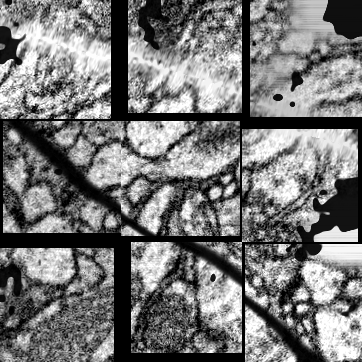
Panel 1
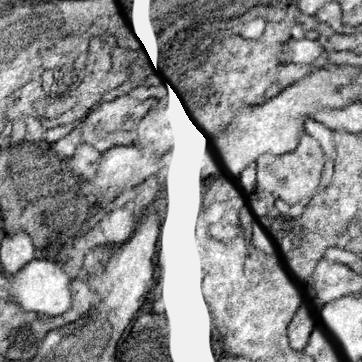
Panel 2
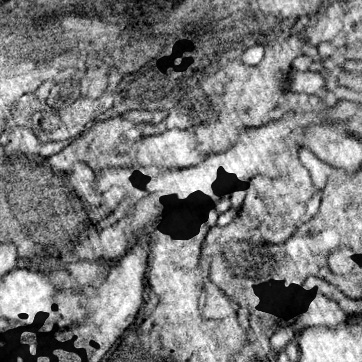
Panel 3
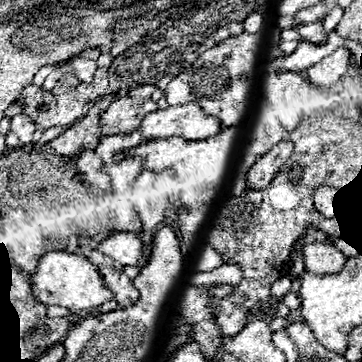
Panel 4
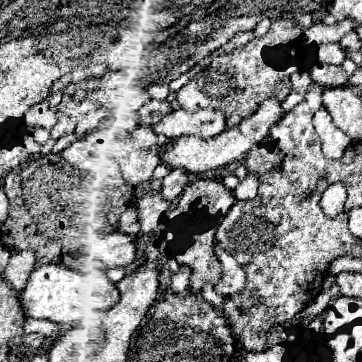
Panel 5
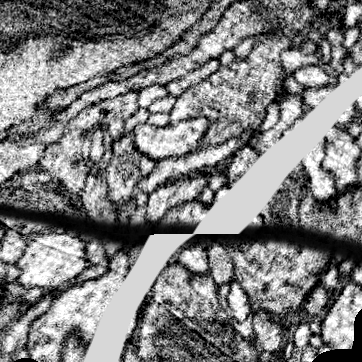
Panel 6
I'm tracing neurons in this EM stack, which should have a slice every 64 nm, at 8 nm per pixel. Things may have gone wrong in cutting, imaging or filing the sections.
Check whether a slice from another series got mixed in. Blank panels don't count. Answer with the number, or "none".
none

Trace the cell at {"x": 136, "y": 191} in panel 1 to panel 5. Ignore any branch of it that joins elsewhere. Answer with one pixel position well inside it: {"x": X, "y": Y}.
{"x": 174, "y": 183}

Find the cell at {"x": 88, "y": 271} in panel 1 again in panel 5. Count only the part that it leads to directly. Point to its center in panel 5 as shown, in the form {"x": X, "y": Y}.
{"x": 106, "y": 295}

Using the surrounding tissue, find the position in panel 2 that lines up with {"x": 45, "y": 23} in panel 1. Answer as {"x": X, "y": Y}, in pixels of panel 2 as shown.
{"x": 62, "y": 34}

